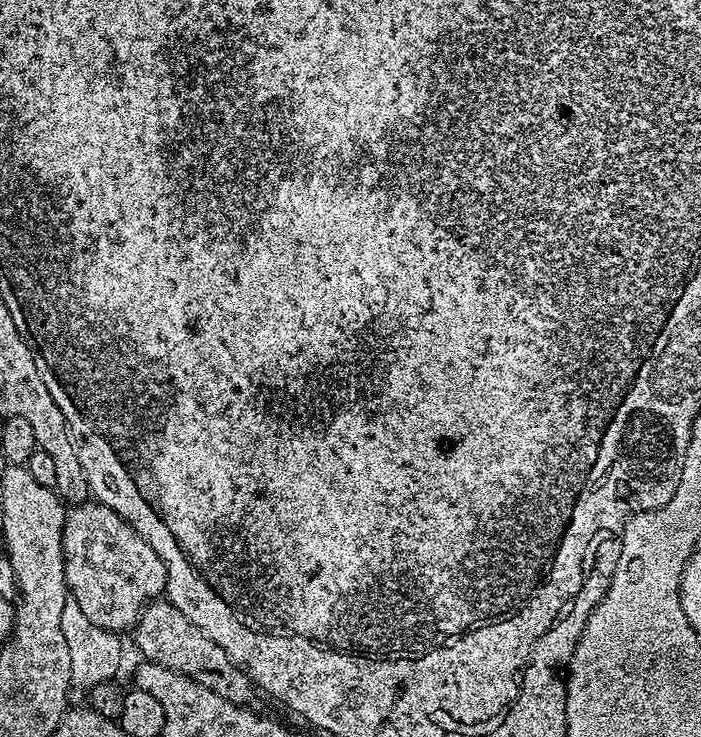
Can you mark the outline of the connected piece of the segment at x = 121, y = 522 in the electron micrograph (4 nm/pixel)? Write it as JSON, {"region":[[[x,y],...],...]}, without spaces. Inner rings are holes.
{"region":[[[85,502],[67,509],[62,550],[71,599],[78,602],[91,623],[104,631],[127,633],[135,628],[145,607],[165,595],[168,571],[162,558],[119,514],[104,504]]]}

